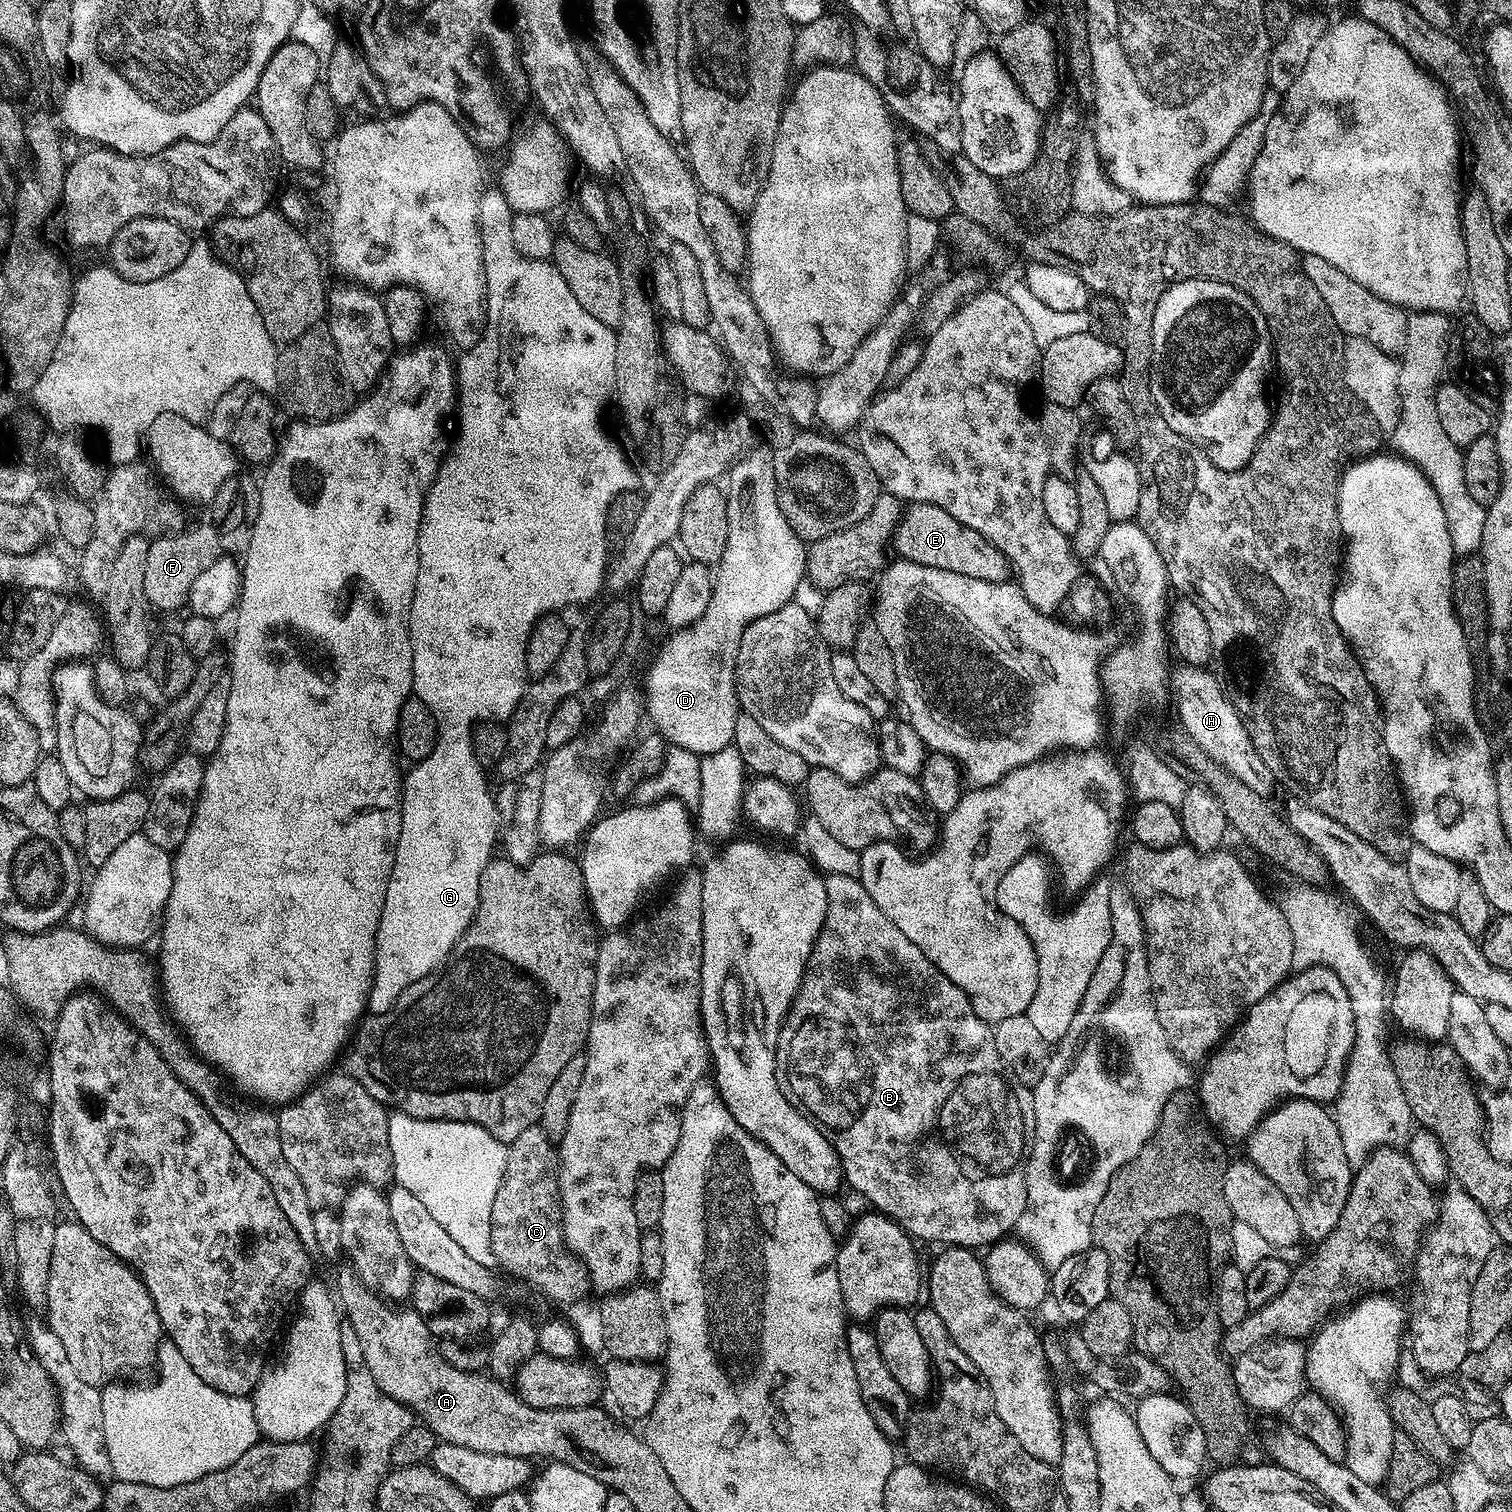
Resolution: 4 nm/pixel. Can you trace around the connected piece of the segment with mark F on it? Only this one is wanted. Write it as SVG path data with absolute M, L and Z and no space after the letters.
M200 524L188 532L182 528L173 531L171 535L160 534L149 543L147 558L144 562L148 572L140 572L140 575L148 576L148 580L143 580L143 584L148 584L143 597L152 596L148 604L156 600L152 606L153 609L162 612L176 610L180 606L182 608L187 601L188 589L196 576L210 568L214 562L219 561L220 538L218 535L220 532L215 525L208 524Z

